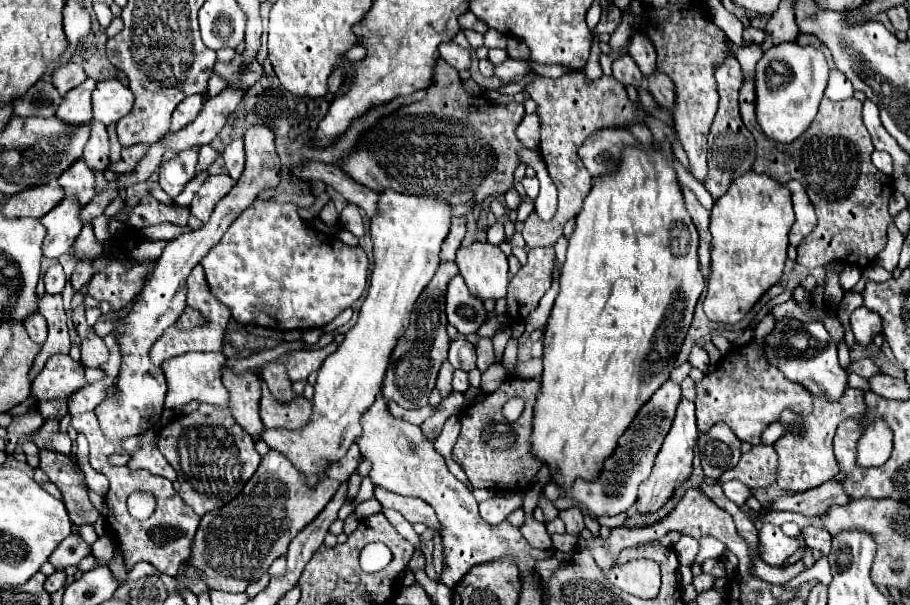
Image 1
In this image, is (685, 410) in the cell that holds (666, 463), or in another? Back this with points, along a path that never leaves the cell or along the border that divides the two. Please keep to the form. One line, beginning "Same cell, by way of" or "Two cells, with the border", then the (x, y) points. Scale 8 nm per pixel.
Same cell, by way of (681, 414)

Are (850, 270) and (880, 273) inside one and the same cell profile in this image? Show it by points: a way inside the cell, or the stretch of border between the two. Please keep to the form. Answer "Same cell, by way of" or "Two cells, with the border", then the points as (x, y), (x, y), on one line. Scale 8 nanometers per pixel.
Two cells, with the border (850, 292), (850, 290), (852, 290), (859, 283), (859, 280), (861, 280), (862, 271)

